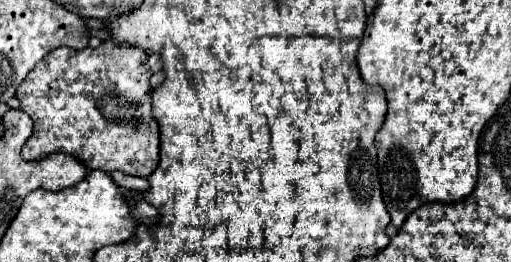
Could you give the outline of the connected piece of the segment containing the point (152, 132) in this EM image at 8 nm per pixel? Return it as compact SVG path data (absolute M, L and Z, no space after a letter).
M104 40L98 48L58 48L50 52L44 60L40 60L40 64L36 64L36 68L28 74L28 80L24 80L16 92L20 110L34 122L32 136L22 148L22 158L42 160L48 154L62 152L80 160L88 170L104 170L108 174L120 170L124 174L148 178L160 160L160 128L152 116L152 92L148 54L134 46Z

